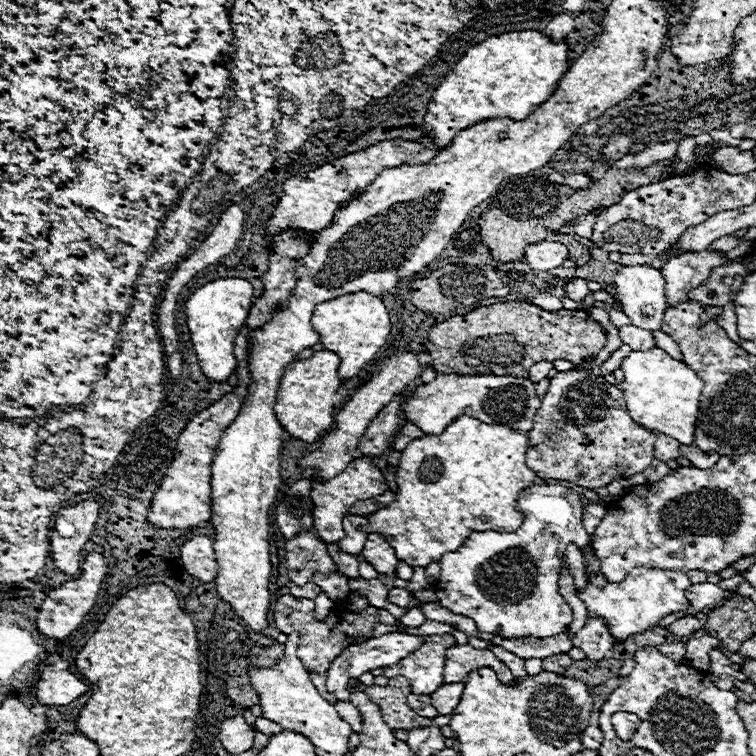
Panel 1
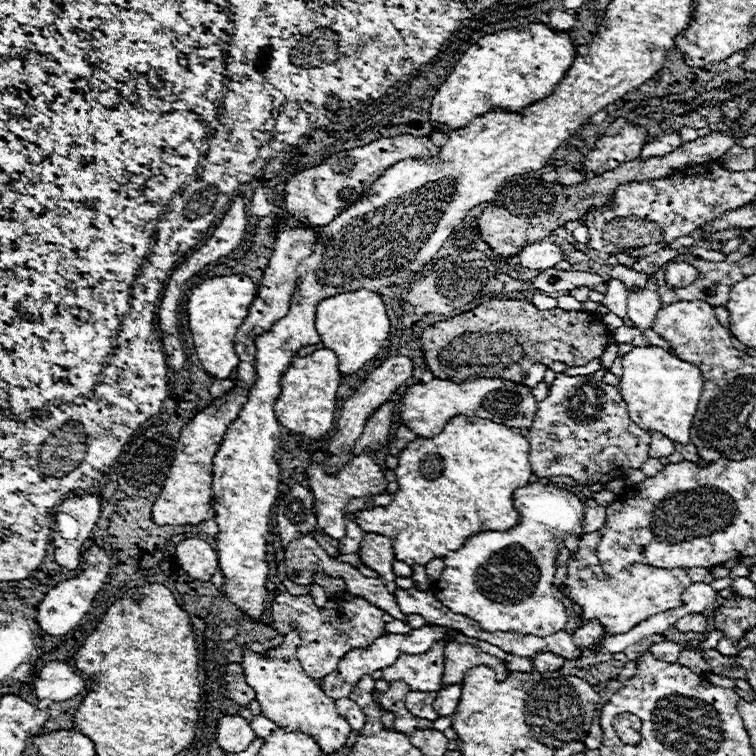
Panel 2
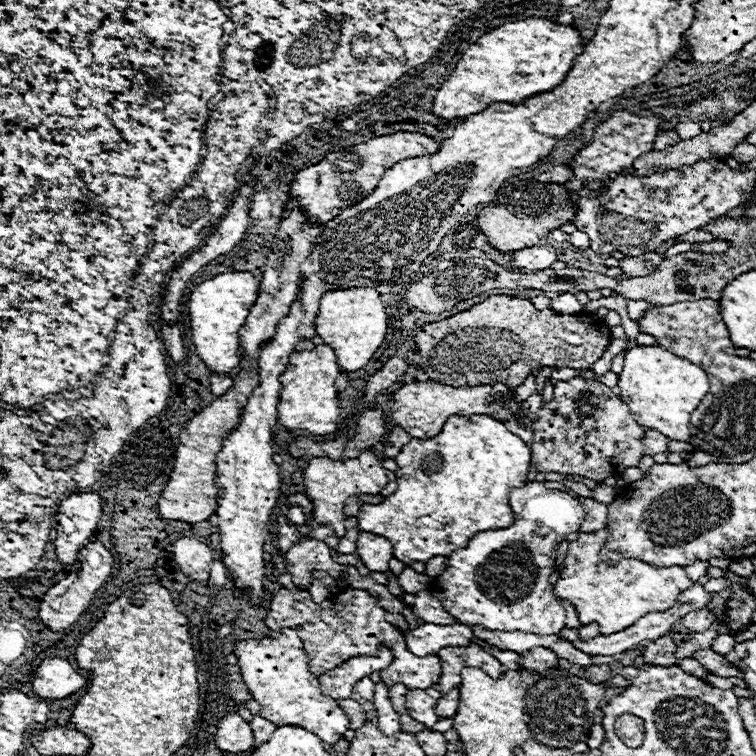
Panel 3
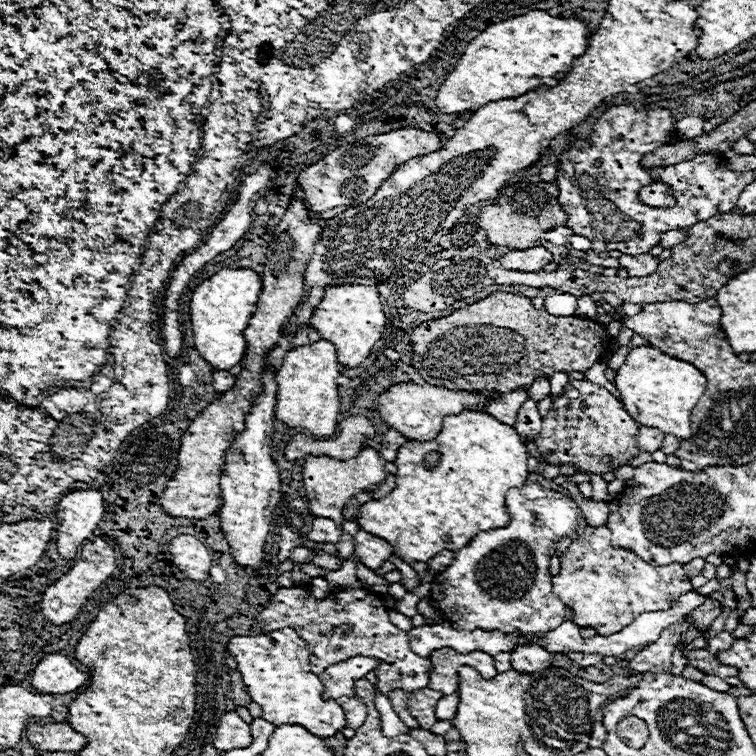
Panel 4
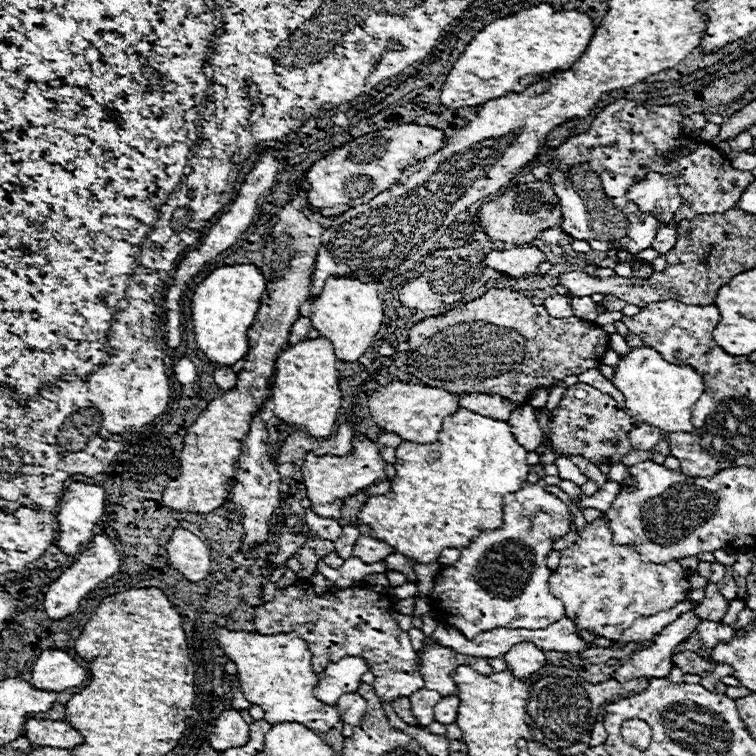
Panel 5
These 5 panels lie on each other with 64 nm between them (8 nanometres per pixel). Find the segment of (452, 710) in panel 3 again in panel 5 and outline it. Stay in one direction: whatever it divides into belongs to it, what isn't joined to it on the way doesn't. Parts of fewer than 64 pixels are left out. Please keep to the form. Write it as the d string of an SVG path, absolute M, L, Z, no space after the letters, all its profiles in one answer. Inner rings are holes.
M444 696L434 708L434 720L442 724L452 724L456 720L458 706L460 706L458 696Z

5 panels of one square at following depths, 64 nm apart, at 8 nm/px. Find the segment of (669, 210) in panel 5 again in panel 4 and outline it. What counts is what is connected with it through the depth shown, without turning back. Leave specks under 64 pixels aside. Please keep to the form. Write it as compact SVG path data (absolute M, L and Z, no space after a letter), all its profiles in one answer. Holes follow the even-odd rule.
M656 182L650 184L646 188L640 190L640 200L644 204L654 204L654 206L670 206L674 204L674 198L670 196L670 188L666 188L666 184Z

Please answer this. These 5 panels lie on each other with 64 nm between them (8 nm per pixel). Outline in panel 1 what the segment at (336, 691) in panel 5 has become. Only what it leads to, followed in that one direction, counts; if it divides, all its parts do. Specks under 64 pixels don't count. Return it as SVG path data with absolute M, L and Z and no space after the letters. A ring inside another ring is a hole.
M388 632L388 634L382 634L380 638L372 638L368 642L362 642L362 644L352 644L348 646L346 650L342 650L332 668L328 670L328 682L326 682L326 688L330 692L336 694L336 698L341 701L350 701L350 692L346 688L346 682L348 678L358 678L362 672L366 670L374 670L374 668L386 668L386 666L392 666L396 664L398 660L402 660L404 656L408 656L410 652L414 652L416 648L420 648L424 642L424 636L410 636L410 634L402 634L402 632Z

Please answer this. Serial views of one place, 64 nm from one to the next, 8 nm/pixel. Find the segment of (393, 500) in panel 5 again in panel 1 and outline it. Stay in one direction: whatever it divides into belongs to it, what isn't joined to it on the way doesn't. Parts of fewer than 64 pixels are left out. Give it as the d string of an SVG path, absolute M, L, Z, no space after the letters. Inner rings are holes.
M458 416L442 434L424 436L402 450L396 470L398 502L374 512L374 516L366 516L370 520L366 532L386 536L398 560L410 564L412 568L426 568L430 562L438 562L444 554L458 550L472 532L516 530L522 524L522 514L516 510L518 494L532 486L536 478L536 474L526 466L526 450L528 438L524 434L502 424L484 424L470 416Z

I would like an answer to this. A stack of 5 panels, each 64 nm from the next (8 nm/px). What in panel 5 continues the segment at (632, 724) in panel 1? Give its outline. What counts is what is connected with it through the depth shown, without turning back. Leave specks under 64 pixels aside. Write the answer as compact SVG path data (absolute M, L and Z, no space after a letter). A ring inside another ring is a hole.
M638 718L622 722L620 734L622 734L622 740L626 740L626 744L630 744L638 750L648 748L650 738L652 738L652 730L648 728L648 724L644 720L638 720Z

